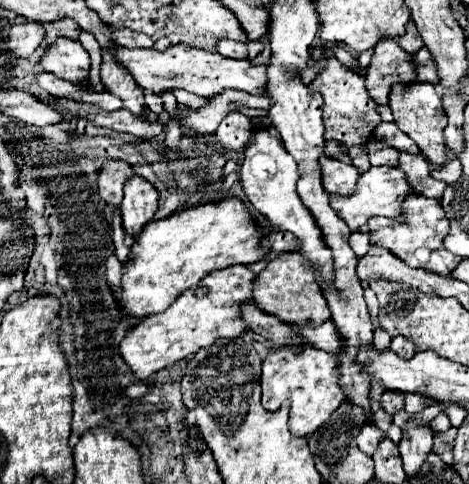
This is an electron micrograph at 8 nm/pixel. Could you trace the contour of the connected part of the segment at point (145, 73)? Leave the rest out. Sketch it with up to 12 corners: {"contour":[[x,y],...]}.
{"contour":[[190,45],[110,55],[146,89],[262,95],[266,67]]}

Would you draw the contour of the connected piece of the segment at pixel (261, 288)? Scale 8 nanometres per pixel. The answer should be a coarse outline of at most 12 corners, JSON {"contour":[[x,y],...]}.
{"contour":[[298,253],[254,277],[262,311],[284,323],[326,321],[330,309]]}

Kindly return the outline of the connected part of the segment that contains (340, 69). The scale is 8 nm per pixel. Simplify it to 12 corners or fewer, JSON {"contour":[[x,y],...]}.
{"contour":[[326,47],[310,83],[320,91],[324,137],[364,145],[382,121],[364,77]]}

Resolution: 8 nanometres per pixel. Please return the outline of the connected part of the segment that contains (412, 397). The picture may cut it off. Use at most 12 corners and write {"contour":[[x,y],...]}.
{"contour":[[394,391],[404,397],[408,413],[422,412],[427,401],[420,394]]}

